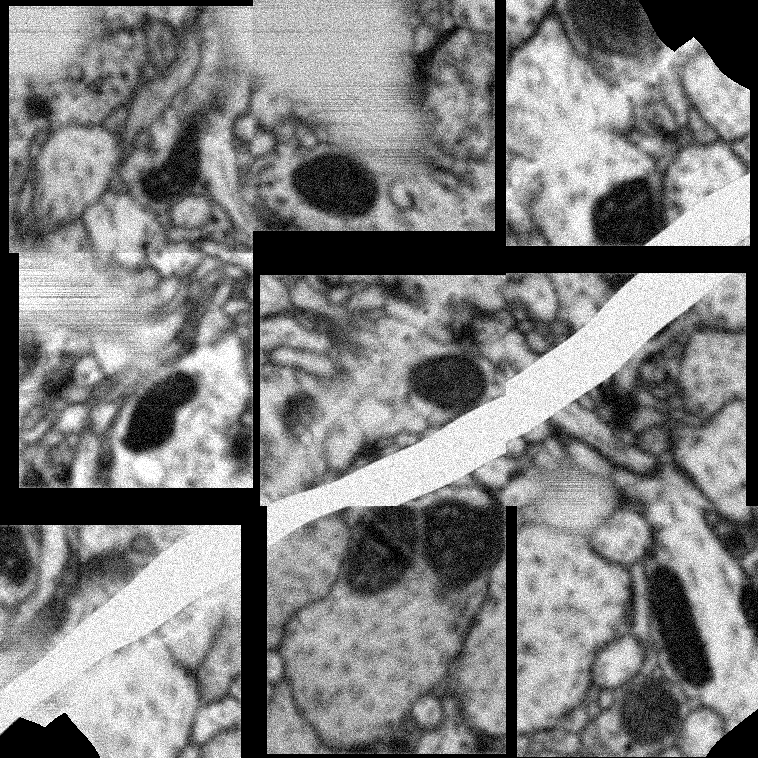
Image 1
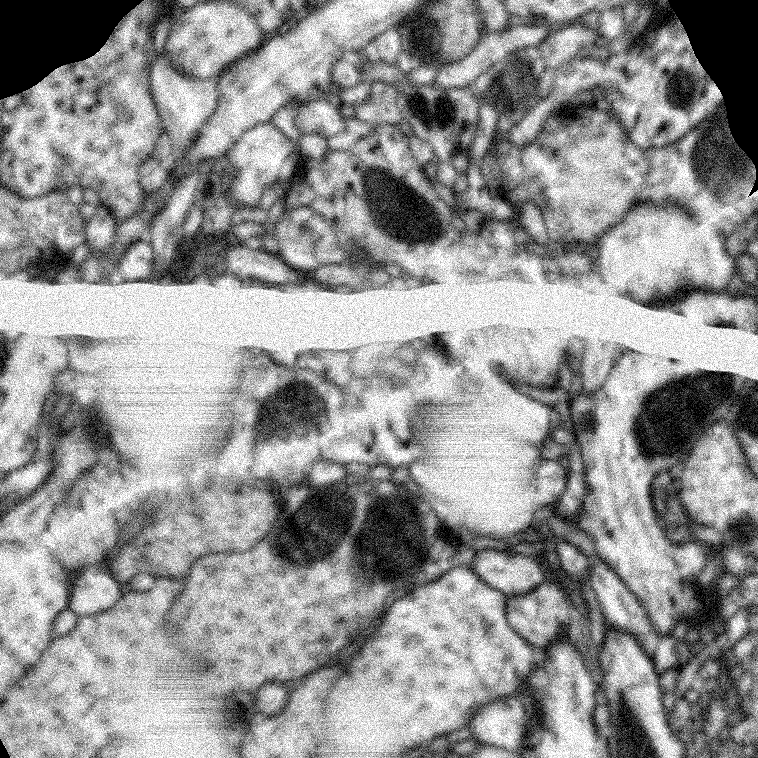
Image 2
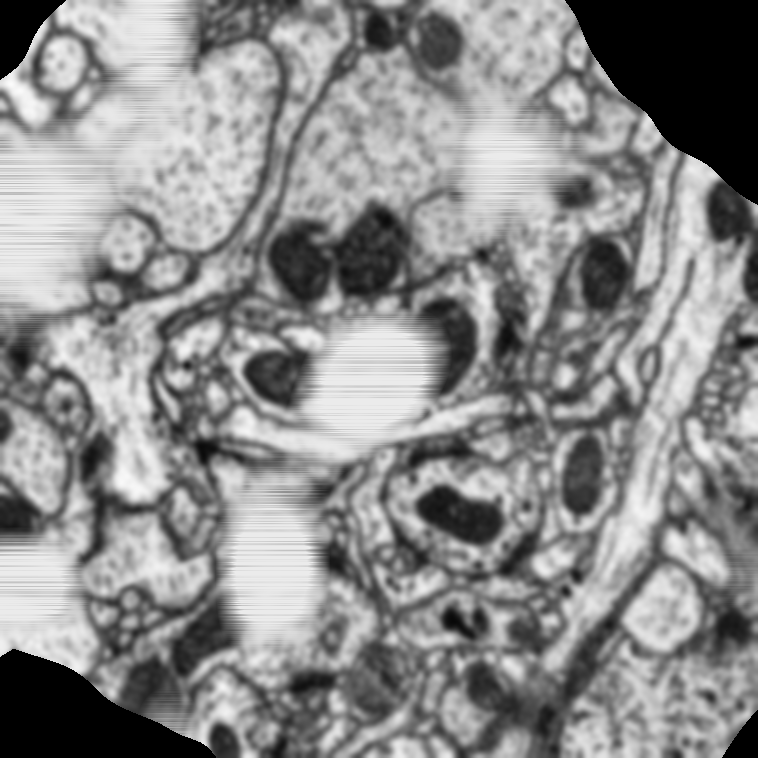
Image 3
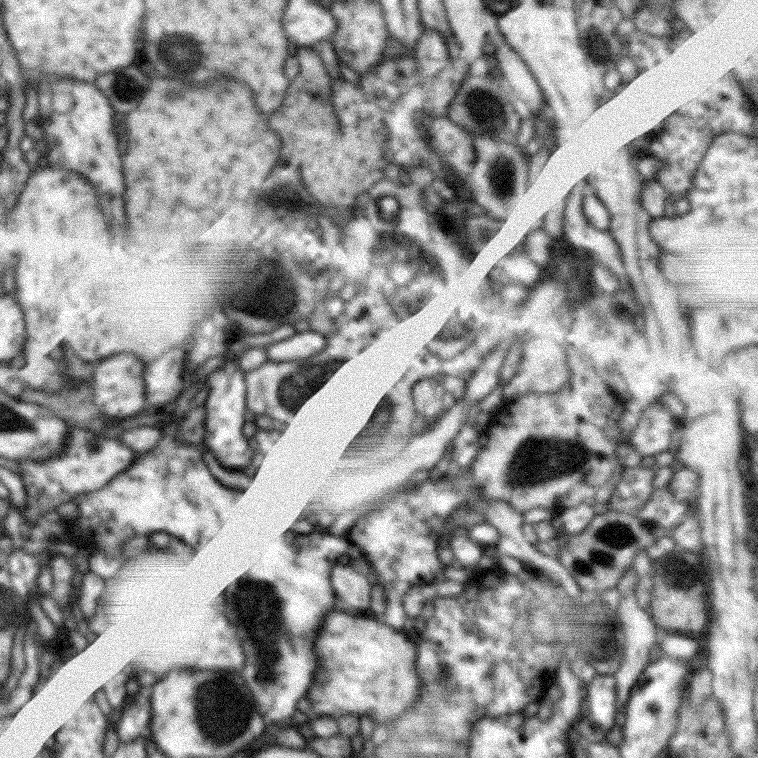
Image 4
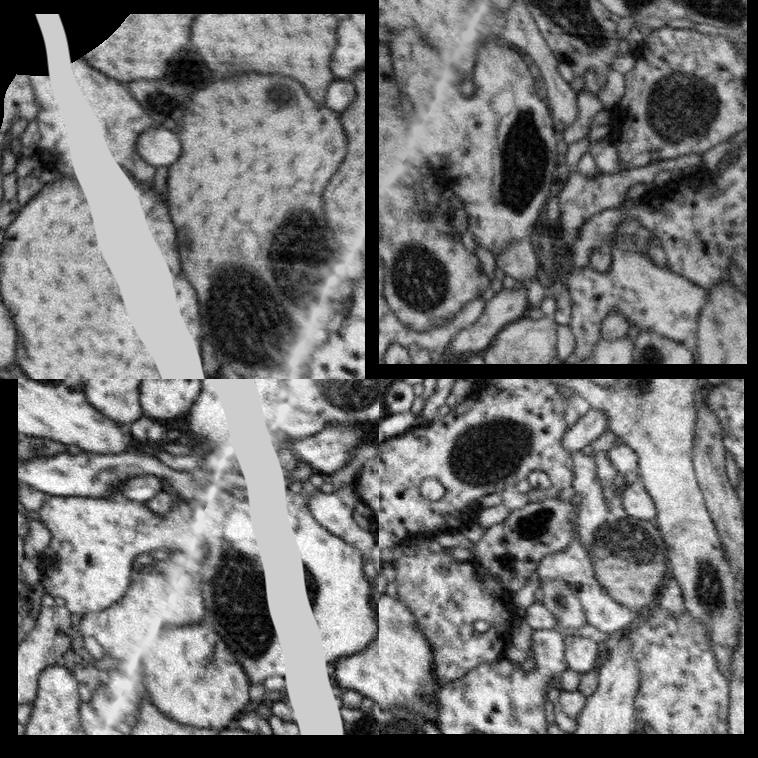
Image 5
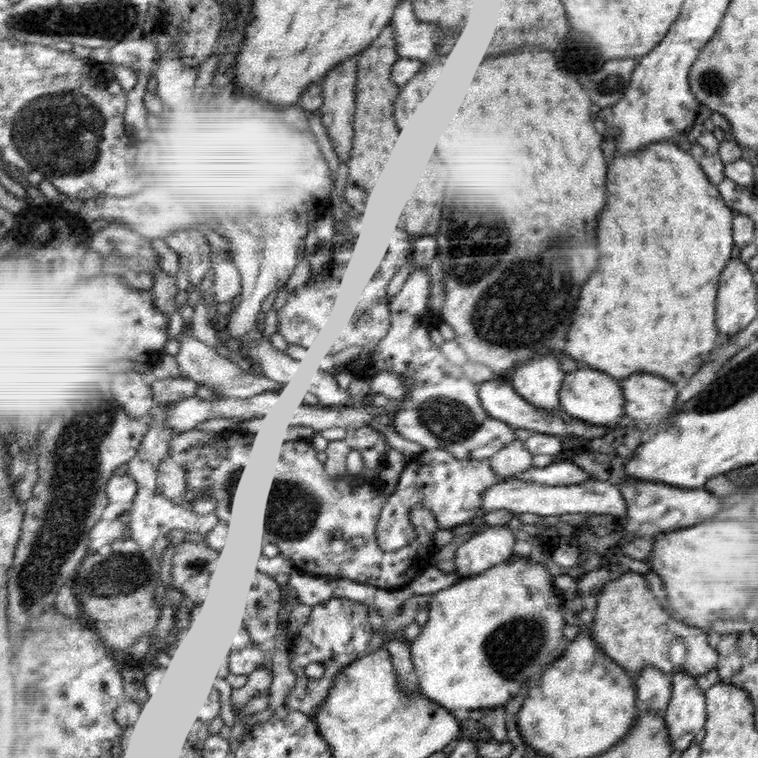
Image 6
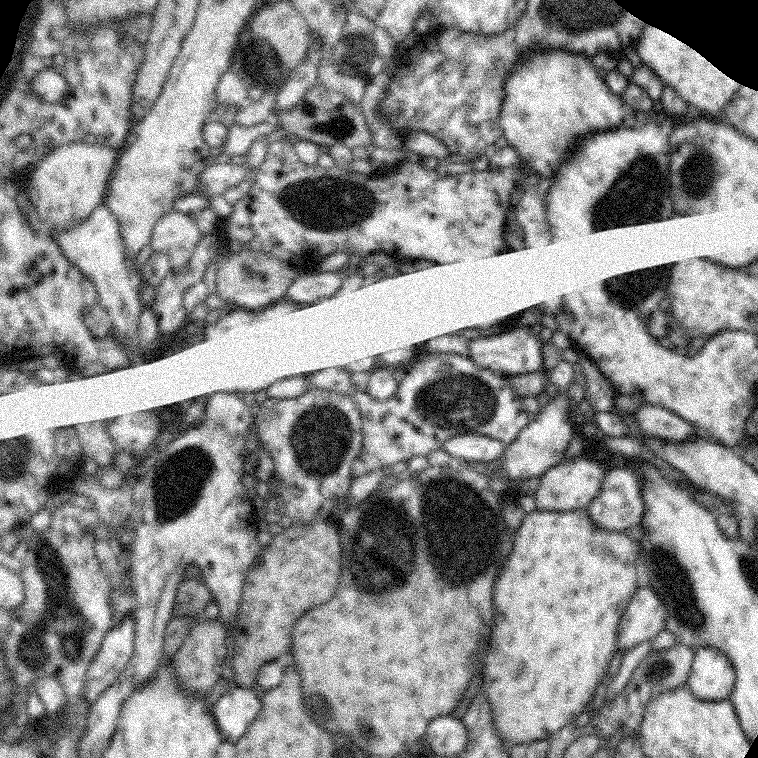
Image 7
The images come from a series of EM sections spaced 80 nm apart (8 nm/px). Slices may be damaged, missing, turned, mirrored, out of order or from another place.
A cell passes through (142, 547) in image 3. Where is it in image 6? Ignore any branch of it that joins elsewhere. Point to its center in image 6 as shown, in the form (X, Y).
(371, 727)

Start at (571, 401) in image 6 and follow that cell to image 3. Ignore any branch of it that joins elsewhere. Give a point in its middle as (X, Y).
(167, 270)

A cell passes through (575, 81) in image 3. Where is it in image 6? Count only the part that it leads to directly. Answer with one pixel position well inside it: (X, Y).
(414, 39)

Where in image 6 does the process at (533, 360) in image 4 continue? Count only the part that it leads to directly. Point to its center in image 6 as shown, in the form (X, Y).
(198, 363)

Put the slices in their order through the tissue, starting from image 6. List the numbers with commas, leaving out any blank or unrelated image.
6, 1, 5, 7, 2, 4, 3

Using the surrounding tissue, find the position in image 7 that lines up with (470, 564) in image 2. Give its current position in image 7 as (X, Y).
(543, 503)

